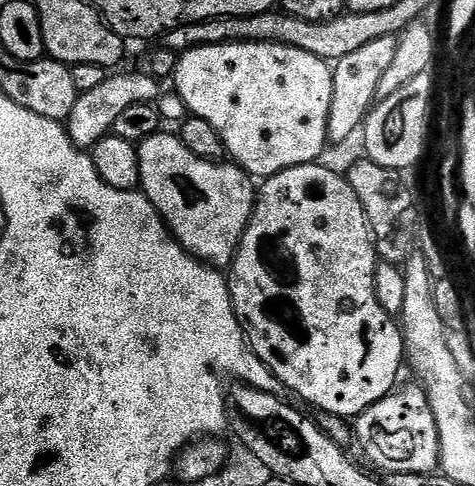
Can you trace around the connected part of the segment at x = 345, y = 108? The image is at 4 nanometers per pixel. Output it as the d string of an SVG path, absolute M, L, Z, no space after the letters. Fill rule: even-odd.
M388 36L355 50L355 54L347 54L347 58L336 61L333 68L333 109L329 115L329 139L335 145L349 140L353 131L360 129L365 123L378 99L379 82L383 82L383 73L391 67L395 59L398 37Z

